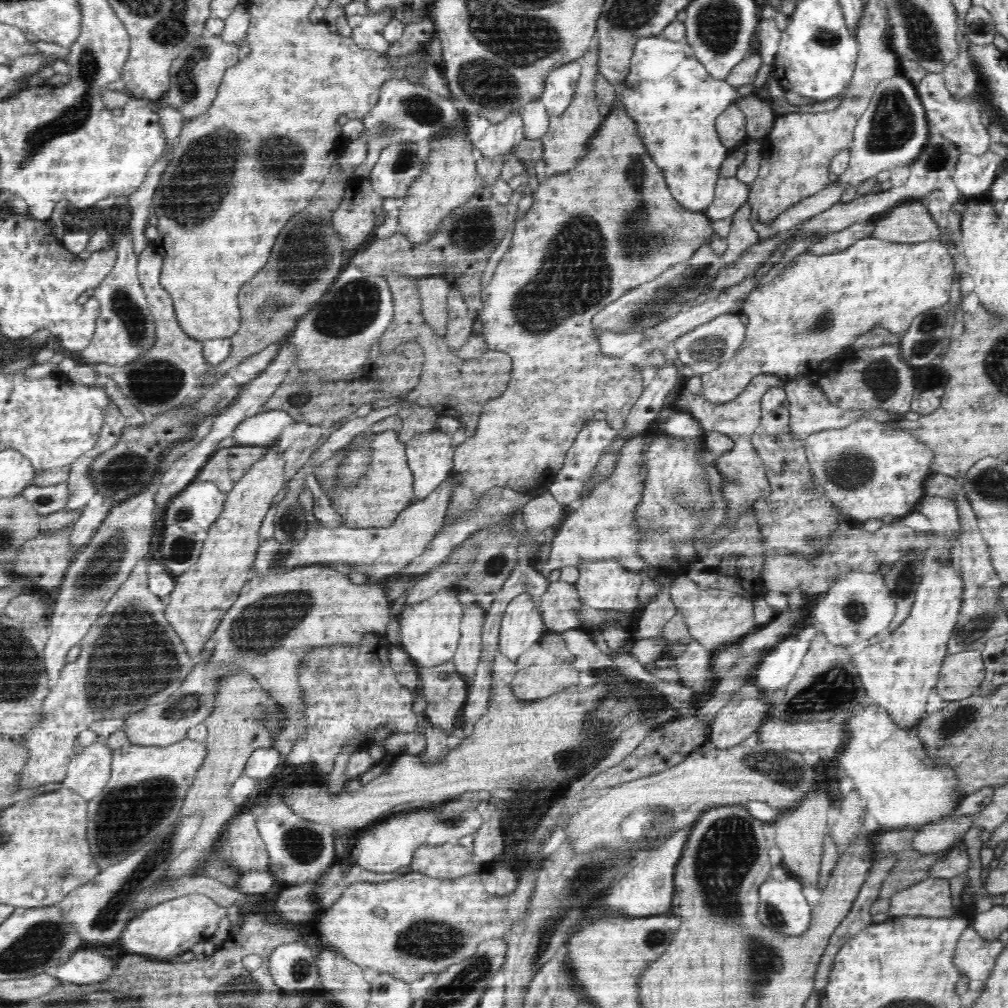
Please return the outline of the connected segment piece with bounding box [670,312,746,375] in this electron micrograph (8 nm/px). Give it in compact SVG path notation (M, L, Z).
M738 312L732 314L724 314L693 328L689 333L682 334L670 344L674 346L679 354L679 360L684 365L690 366L694 373L699 375L706 374L716 370L720 364L728 362L740 348L745 337L746 325L738 317Z

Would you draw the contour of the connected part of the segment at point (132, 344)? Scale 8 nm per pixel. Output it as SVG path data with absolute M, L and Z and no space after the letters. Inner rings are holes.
M121 233L115 244L115 265L93 293L100 304L100 314L96 320L92 342L81 352L82 360L86 360L88 364L106 362L114 366L124 366L148 354L148 350L156 344L156 325L137 277L139 257L133 251L132 233Z

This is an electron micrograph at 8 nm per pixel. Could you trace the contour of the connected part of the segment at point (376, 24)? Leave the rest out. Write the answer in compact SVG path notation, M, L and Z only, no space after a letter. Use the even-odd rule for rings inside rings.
M384 7L374 15L348 15L348 26L352 28L351 40L362 49L386 54L389 42L384 39L382 31L394 18L394 11Z

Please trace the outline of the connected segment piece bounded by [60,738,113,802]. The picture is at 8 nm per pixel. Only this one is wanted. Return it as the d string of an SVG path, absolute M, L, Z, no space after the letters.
M99 738L98 742L84 747L82 753L75 754L60 785L82 795L86 802L96 798L108 784L112 757L113 751L107 747L107 741Z

